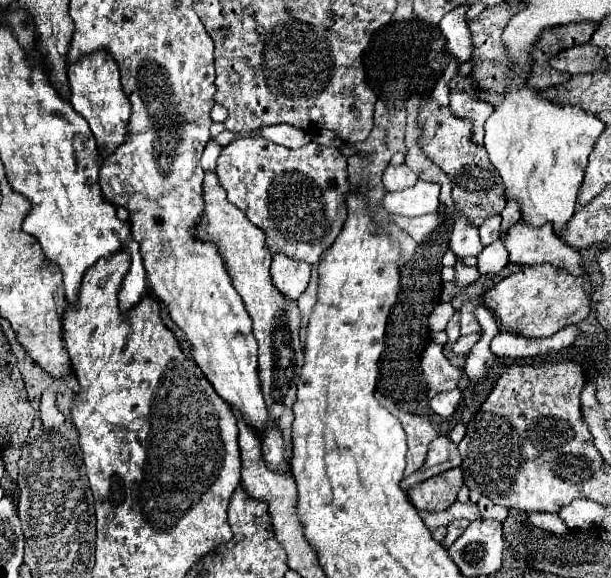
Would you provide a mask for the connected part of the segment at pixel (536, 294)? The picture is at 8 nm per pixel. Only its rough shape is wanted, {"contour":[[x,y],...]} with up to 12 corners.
{"contour":[[541,264],[483,304],[511,334],[547,338],[591,308],[589,274]]}

